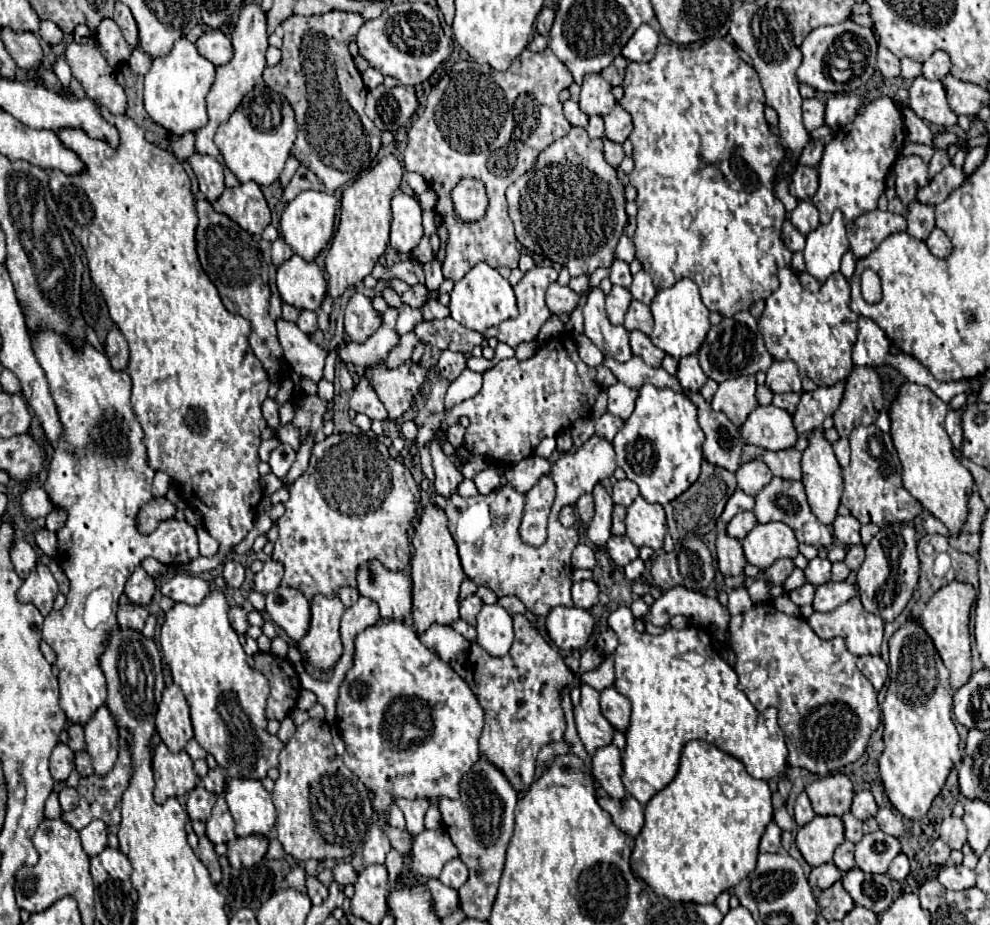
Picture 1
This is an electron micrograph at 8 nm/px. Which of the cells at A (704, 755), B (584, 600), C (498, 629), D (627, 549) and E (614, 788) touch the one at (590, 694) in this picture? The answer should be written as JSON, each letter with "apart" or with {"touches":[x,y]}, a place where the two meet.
{"A":"apart","B":"apart","C":"apart","D":"apart","E":{"touches":[601,747]}}

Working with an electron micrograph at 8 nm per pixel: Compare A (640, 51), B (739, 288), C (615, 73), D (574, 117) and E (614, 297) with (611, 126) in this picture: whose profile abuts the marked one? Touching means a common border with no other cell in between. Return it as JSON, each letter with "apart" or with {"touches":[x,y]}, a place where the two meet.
{"A":"apart","B":{"touches":[630,117]},"C":"apart","D":"apart","E":"apart"}

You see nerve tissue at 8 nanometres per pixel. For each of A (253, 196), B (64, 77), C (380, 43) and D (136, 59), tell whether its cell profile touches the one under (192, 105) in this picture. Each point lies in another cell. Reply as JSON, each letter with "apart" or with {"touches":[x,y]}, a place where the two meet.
{"A":"apart","B":"apart","C":"apart","D":{"touches":[149,69]}}

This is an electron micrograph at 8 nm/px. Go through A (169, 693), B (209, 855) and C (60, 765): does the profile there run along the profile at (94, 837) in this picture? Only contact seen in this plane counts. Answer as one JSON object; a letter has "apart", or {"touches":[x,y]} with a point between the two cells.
{"A":"apart","B":"apart","C":"apart"}

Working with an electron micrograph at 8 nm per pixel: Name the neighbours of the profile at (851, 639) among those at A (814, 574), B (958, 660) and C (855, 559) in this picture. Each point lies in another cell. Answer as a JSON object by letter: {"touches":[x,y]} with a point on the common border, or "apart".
{"A":"apart","B":"apart","C":"apart"}

